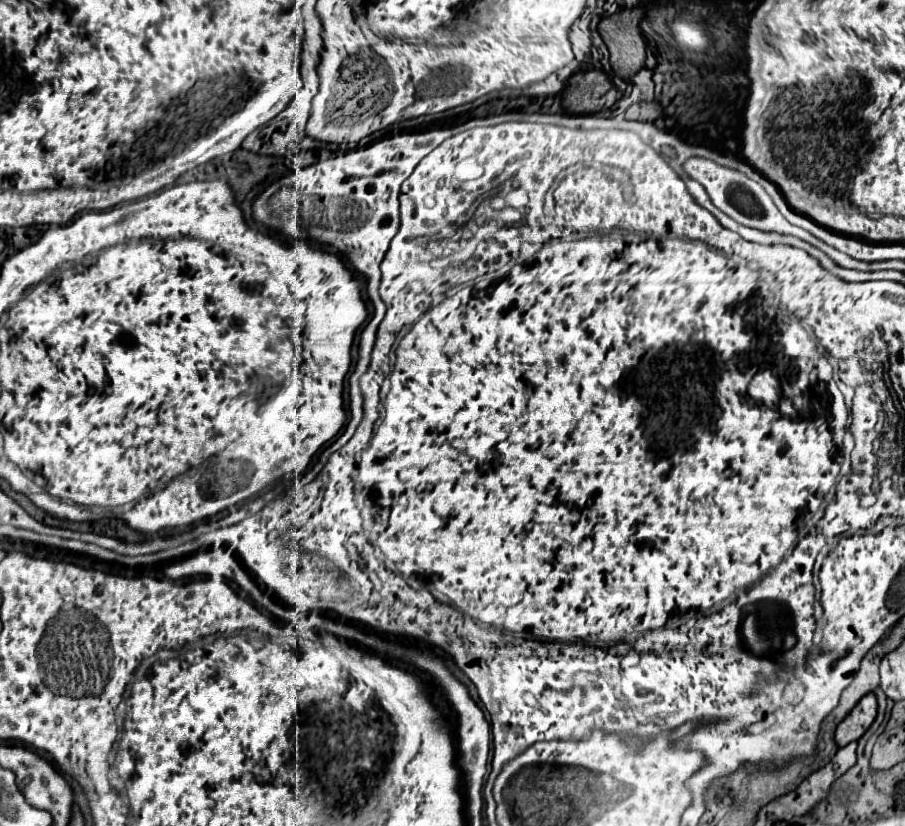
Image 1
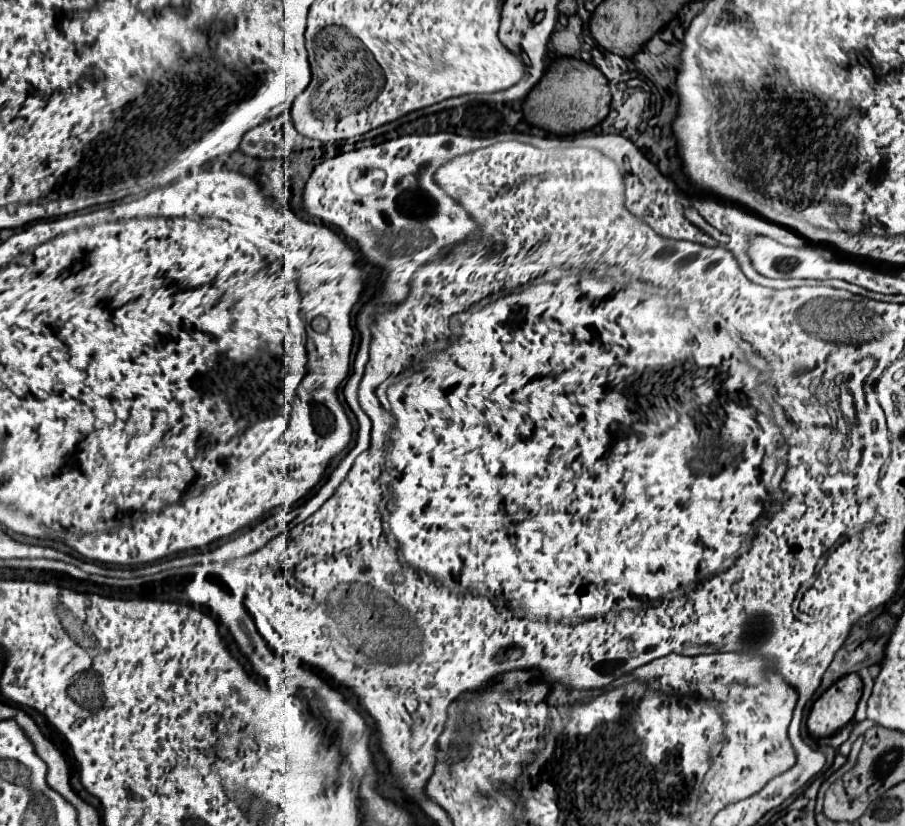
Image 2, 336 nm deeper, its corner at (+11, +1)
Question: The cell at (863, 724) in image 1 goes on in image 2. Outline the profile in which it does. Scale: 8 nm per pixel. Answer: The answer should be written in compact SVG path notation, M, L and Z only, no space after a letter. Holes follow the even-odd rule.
M857 673L835 681L811 707L807 727L815 737L831 737L847 725L857 709L863 693L863 681Z

